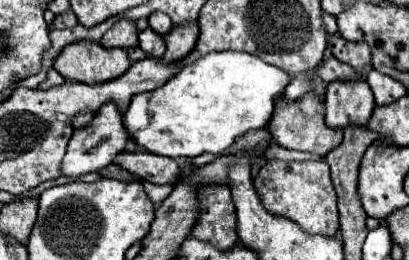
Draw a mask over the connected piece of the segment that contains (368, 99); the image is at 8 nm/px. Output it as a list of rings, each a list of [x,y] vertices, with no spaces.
[[[329,82],[325,94],[325,124],[329,128],[365,126],[373,114],[375,98],[367,82]]]

